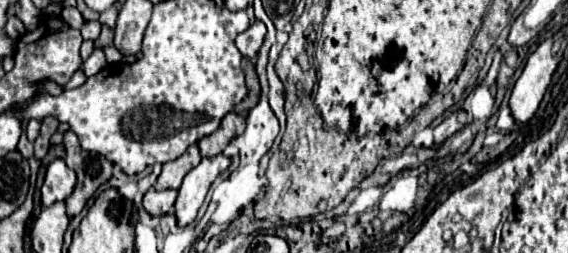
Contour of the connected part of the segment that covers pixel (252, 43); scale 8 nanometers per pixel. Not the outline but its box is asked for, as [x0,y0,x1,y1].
[236,20,266,58]

